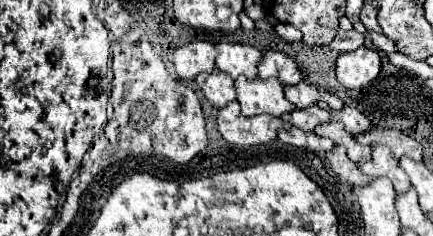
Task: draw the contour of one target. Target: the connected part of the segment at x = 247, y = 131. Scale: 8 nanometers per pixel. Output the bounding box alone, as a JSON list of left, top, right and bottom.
[218,102,286,148]

